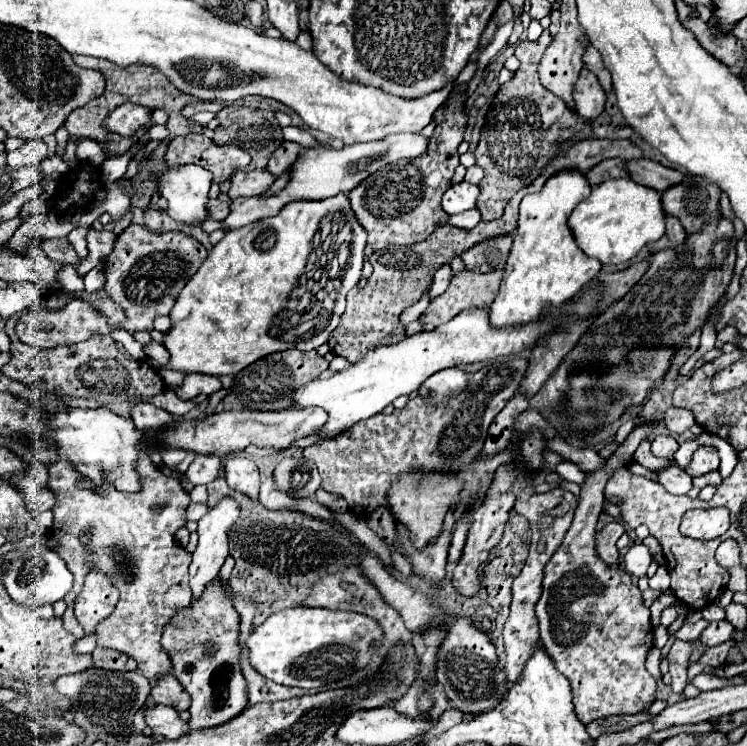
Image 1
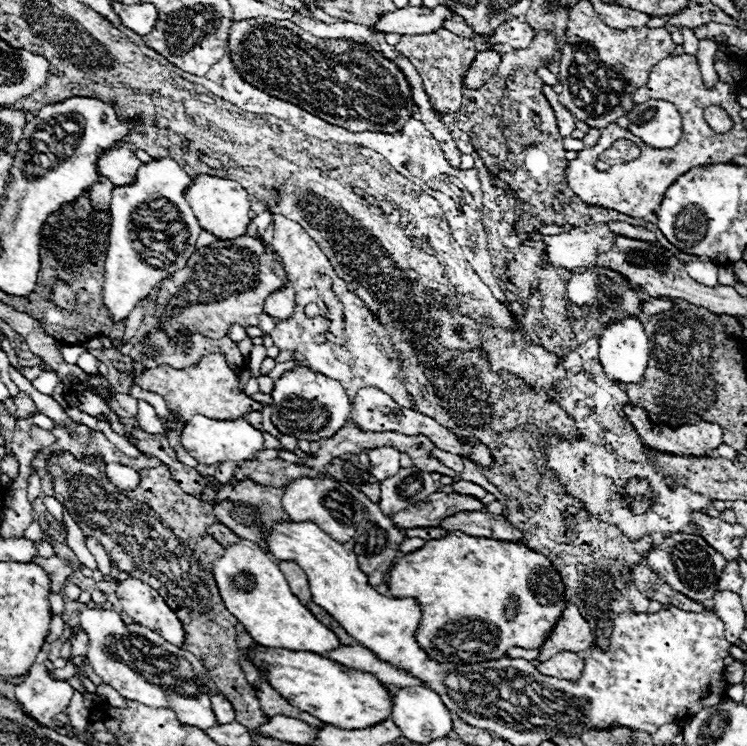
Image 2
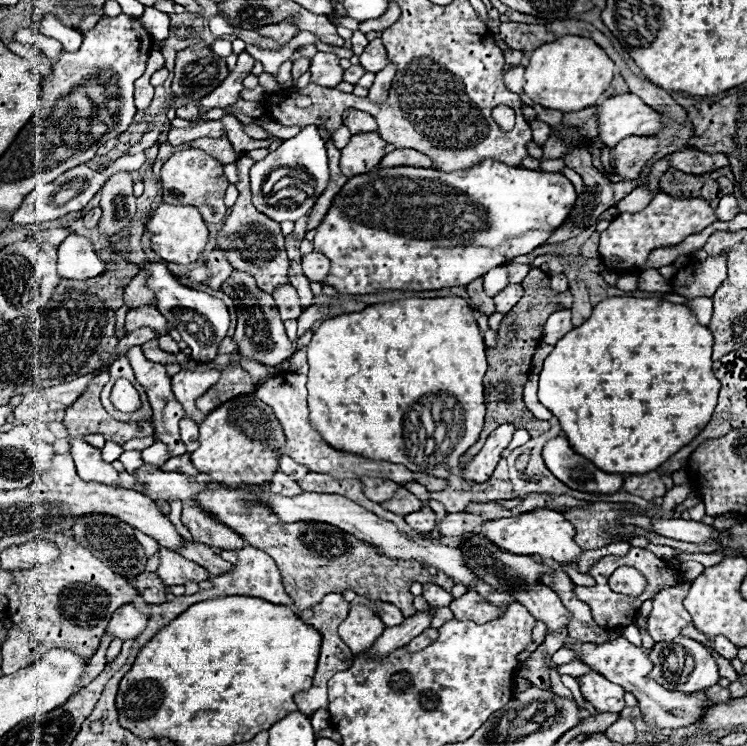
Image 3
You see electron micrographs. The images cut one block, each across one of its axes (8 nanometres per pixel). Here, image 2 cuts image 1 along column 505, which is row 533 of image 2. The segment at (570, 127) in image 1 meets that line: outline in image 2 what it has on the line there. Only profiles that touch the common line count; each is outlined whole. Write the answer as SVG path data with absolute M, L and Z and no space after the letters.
M62 454L58 460L50 460L48 466L58 502L68 506L82 532L94 536L120 570L142 578L178 612L186 628L186 644L182 648L204 662L218 692L234 706L236 722L246 724L250 730L264 724L268 716L260 710L252 684L248 684L236 660L240 652L236 646L236 618L226 610L212 574L212 562L226 552L222 544L206 534L206 528L218 522L212 504L186 494L166 464L140 470L142 484L134 492L114 488L104 474L104 460L96 456L74 460L72 454Z

